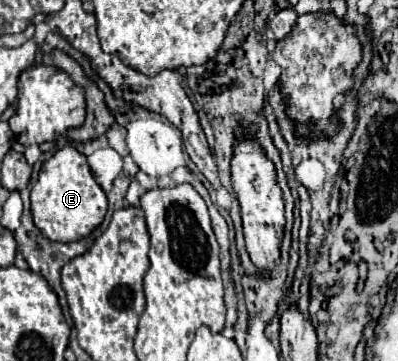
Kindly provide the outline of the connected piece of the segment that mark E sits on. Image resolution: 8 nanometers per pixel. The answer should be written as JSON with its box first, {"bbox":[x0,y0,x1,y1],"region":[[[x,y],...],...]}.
{"bbox":[31,143,107,241],"region":[[[71,143],[57,149],[55,155],[41,165],[39,181],[31,191],[31,211],[35,225],[51,241],[79,241],[101,225],[107,213],[105,191],[95,181],[91,167],[87,165],[87,157]]]}

